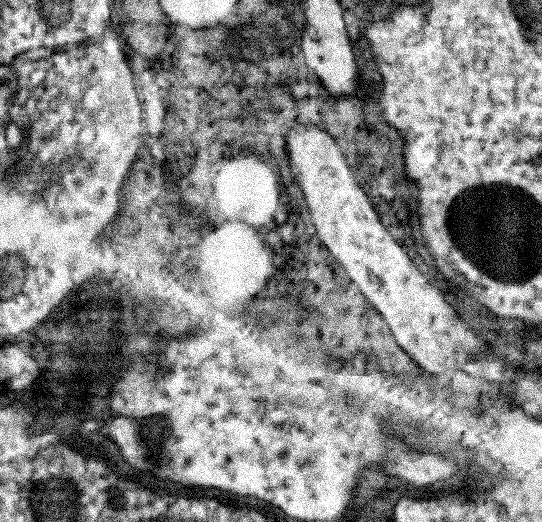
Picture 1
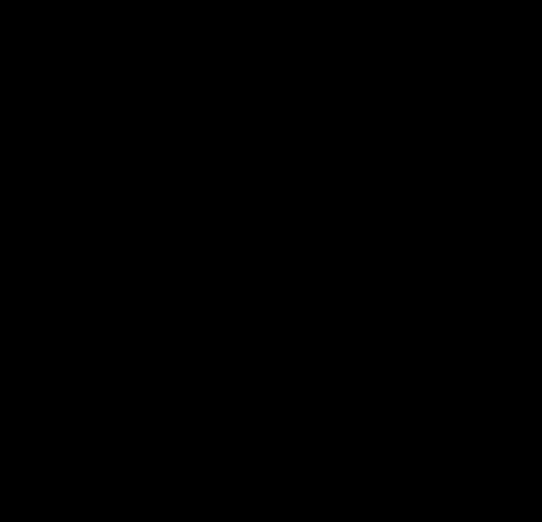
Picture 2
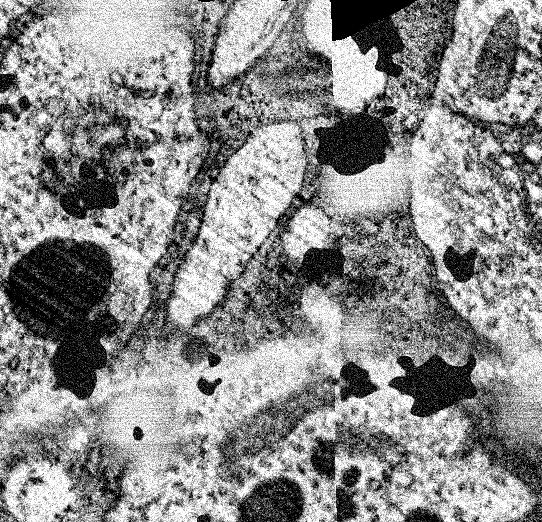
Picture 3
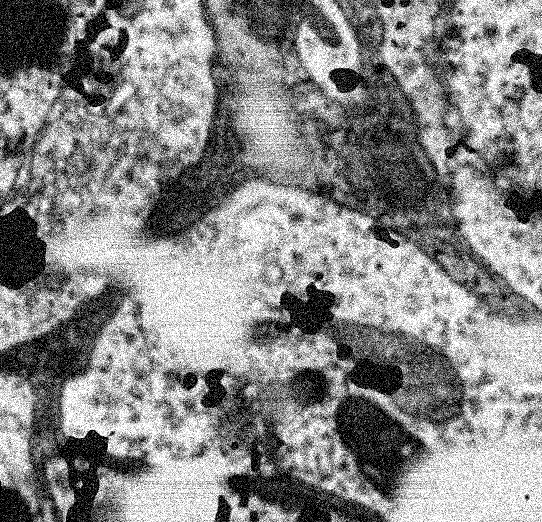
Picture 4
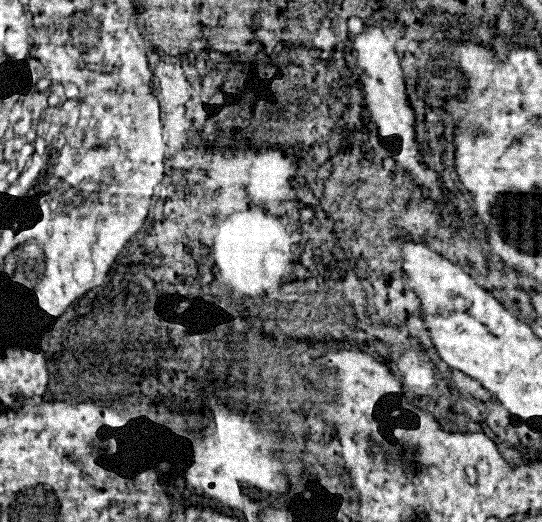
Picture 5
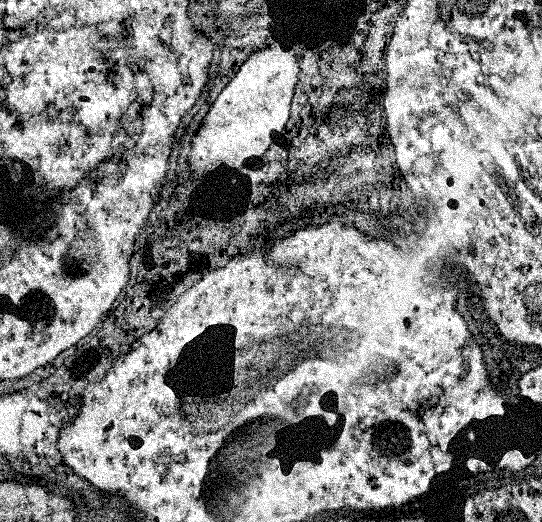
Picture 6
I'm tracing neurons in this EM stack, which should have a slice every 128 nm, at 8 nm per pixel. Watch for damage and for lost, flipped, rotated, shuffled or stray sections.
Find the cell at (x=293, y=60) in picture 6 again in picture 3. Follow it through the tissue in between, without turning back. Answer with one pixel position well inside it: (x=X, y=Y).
(x=254, y=188)

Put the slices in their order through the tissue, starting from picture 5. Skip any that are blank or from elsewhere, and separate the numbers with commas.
5, 1, 3, 6, 4

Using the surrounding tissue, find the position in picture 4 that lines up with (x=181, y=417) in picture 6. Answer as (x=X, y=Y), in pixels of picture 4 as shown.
(x=444, y=394)

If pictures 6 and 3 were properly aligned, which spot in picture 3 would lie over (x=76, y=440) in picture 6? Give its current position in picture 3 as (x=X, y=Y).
(x=94, y=504)

